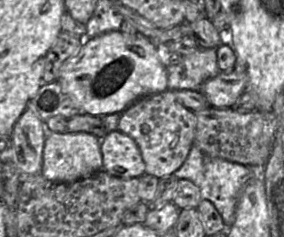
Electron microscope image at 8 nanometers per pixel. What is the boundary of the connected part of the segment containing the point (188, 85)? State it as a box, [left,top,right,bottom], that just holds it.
[166,48,221,91]

